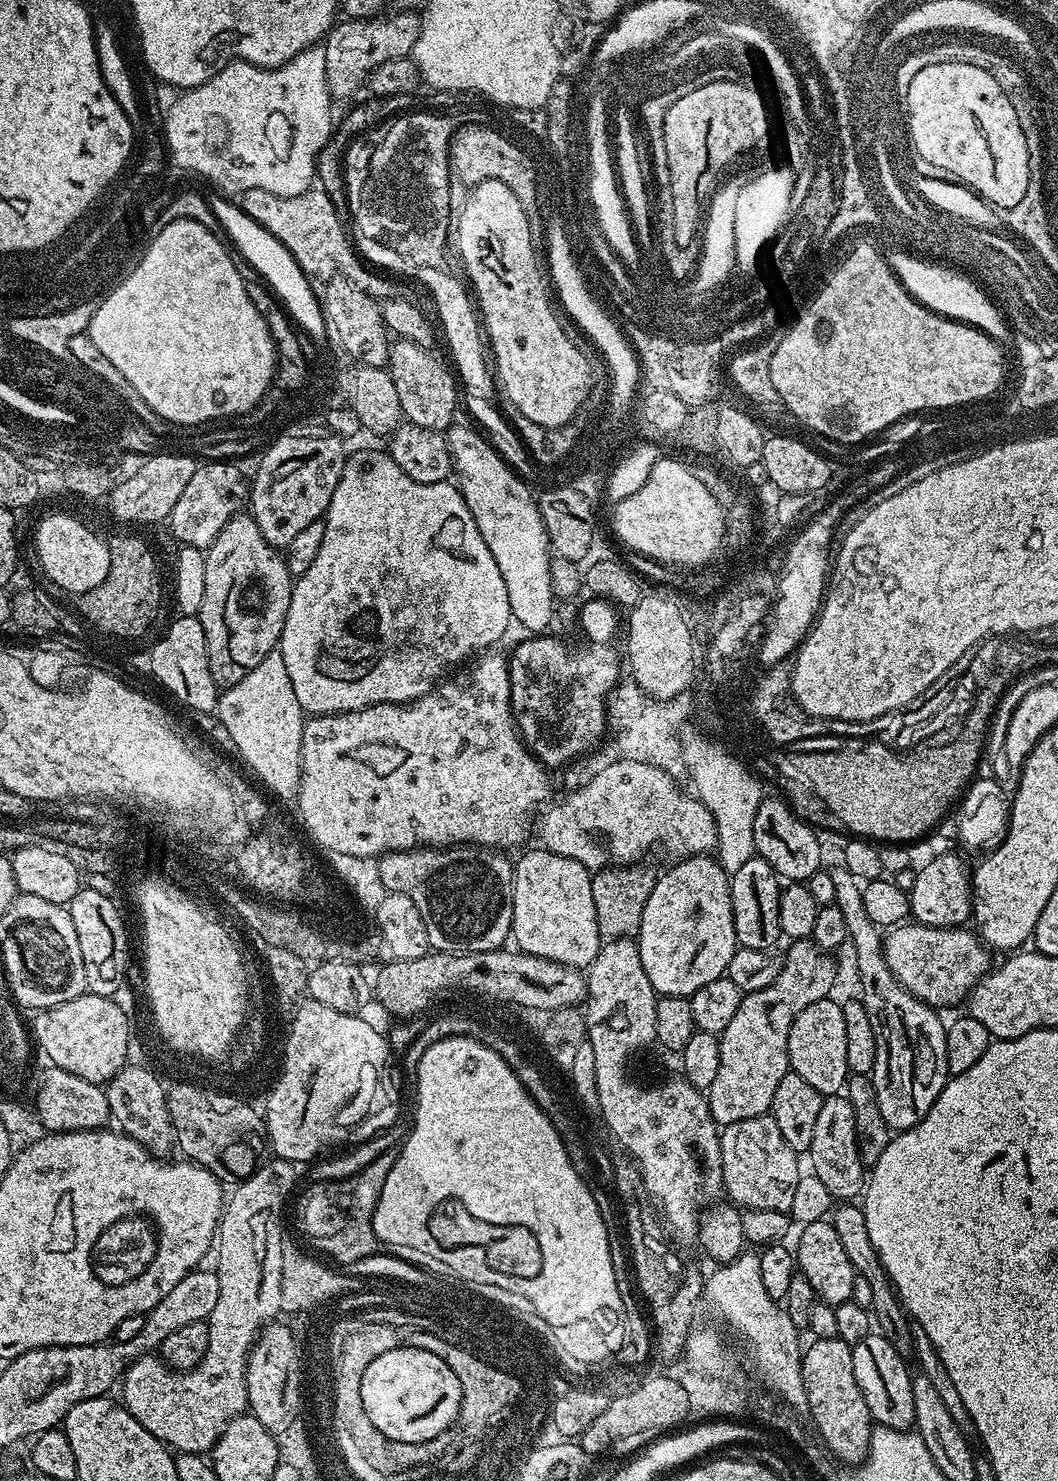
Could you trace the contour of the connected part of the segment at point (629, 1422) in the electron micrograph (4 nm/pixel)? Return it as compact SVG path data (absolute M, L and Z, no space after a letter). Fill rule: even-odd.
M652 1376L648 1380L647 1377L641 1379L636 1389L613 1395L606 1410L602 1410L602 1414L592 1425L586 1426L578 1443L590 1458L604 1456L607 1452L617 1452L623 1458L628 1458L679 1429L683 1425L680 1423L689 1419L689 1416L687 1392L679 1379Z

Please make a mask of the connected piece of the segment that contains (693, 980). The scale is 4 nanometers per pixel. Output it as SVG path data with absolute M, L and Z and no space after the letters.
M711 855L691 856L688 860L681 860L673 863L672 868L665 876L661 875L657 879L654 890L646 902L646 910L642 910L642 922L638 933L638 943L640 946L640 957L642 958L642 970L646 970L646 978L650 978L650 986L660 996L683 996L685 998L693 996L706 982L714 982L719 976L725 975L730 966L730 958L737 950L736 931L734 930L734 918L732 917L732 886L729 873L724 871L719 859Z

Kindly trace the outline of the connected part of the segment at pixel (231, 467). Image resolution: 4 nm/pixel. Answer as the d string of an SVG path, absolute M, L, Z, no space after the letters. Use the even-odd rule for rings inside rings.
M204 462L197 467L194 478L182 490L182 498L174 502L174 510L170 517L172 532L184 546L191 546L201 550L218 538L220 531L245 507L249 499L249 481L232 462Z

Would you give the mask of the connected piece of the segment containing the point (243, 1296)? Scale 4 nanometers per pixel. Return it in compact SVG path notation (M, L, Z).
M272 1158L269 1164L257 1167L247 1178L227 1197L222 1208L220 1227L218 1229L218 1248L220 1257L216 1260L214 1271L218 1278L218 1303L208 1325L208 1345L206 1354L195 1368L177 1370L168 1367L159 1355L149 1354L139 1356L122 1377L124 1397L122 1403L154 1438L158 1438L169 1449L177 1453L211 1453L216 1445L216 1439L226 1430L226 1426L237 1416L243 1416L249 1411L247 1388L240 1388L240 1368L247 1372L248 1355L254 1342L254 1334L259 1328L275 1321L281 1315L276 1308L277 1300L283 1296L283 1286L279 1282L281 1247L286 1243L286 1236L280 1229L280 1215L284 1212L284 1203L296 1184L296 1172L293 1161Z

